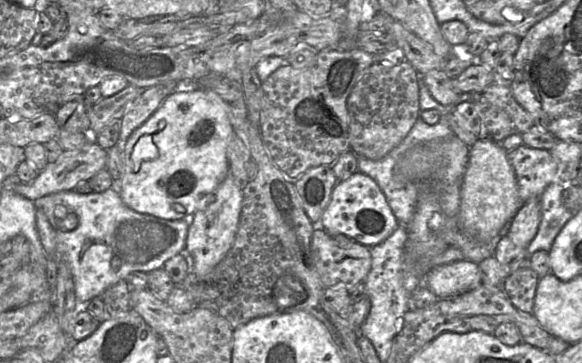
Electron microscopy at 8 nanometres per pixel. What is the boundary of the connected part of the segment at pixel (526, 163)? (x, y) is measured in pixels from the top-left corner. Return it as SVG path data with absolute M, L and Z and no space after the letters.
M521 144L513 150L508 150L507 159L515 172L520 205L531 197L540 197L553 181L562 183L558 177L557 162L549 150Z

